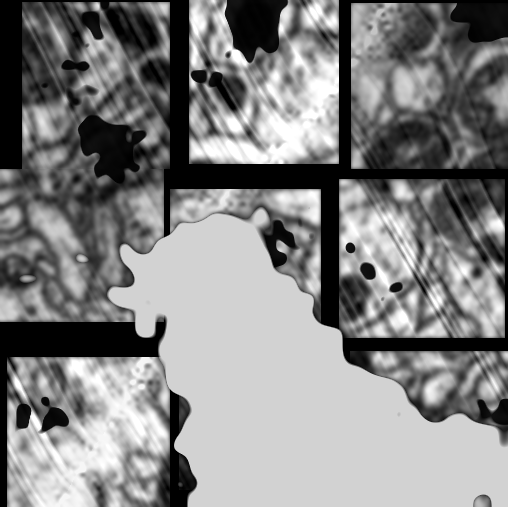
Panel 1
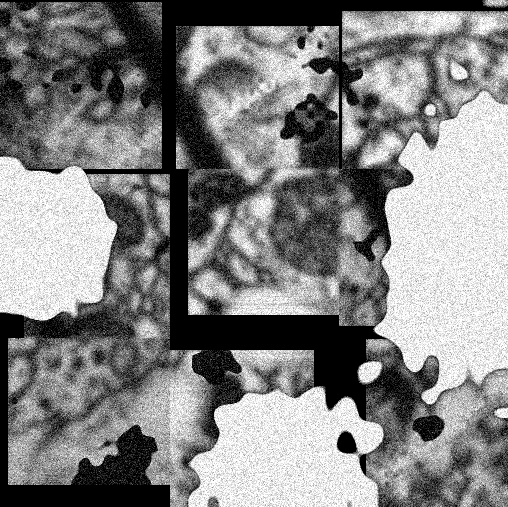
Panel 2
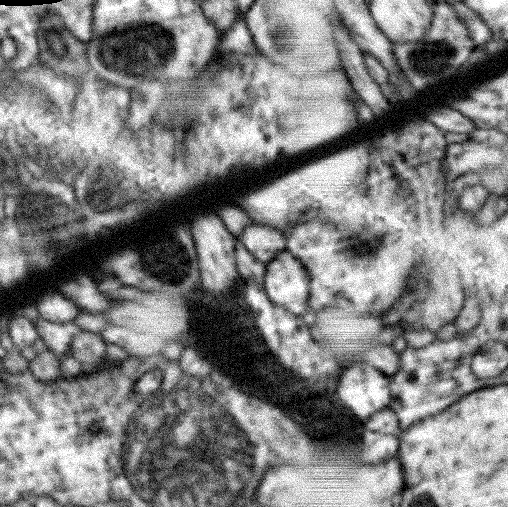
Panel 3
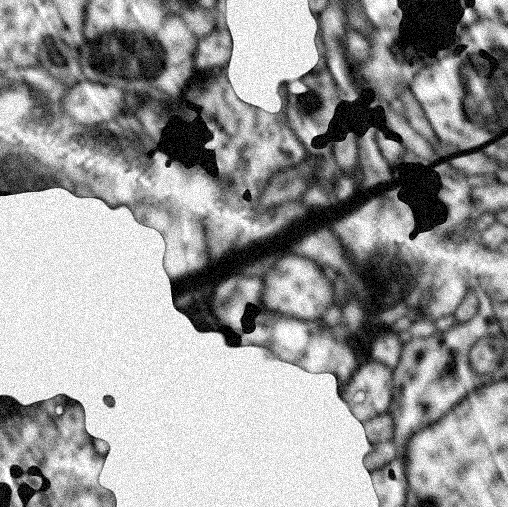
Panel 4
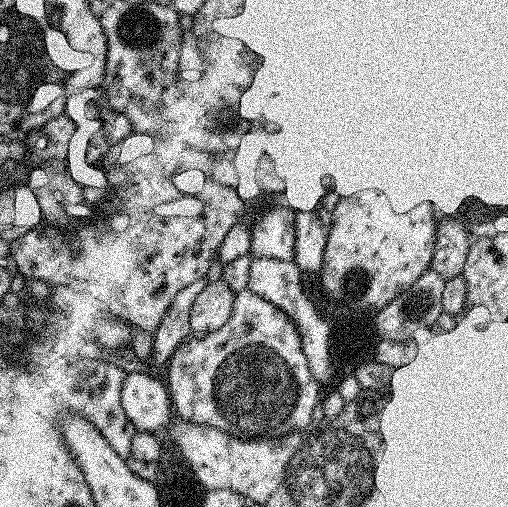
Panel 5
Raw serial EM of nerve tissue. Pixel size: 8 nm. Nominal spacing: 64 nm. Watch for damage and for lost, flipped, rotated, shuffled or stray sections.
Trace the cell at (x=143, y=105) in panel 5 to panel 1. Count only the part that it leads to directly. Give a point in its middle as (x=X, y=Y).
(x=154, y=59)

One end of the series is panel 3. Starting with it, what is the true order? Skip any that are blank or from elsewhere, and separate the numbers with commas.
3, 4, 1, 2, 5

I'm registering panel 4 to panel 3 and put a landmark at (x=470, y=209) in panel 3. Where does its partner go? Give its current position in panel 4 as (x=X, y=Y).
(x=492, y=245)

